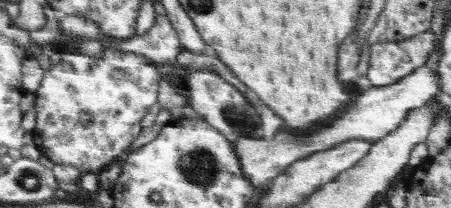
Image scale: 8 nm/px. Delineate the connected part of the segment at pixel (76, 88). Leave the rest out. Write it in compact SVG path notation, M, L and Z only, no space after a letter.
M100 37L103 45L101 57L90 57L80 52L64 53L58 64L52 64L47 70L43 85L36 92L37 125L32 134L43 156L55 161L55 165L75 165L82 174L88 172L98 175L114 159L120 159L121 153L131 145L139 135L141 119L151 105L157 103L157 85L159 71L151 65L144 55L125 53L111 48L119 39Z

